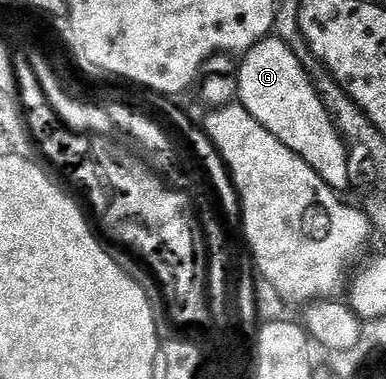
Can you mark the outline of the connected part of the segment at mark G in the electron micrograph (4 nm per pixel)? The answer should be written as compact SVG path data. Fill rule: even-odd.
M275 37L263 39L244 52L238 74L238 101L248 110L250 117L254 117L258 125L270 129L286 149L294 149L294 153L298 153L298 157L302 157L302 161L306 161L306 165L310 165L328 187L344 193L352 179L348 172L349 148L331 123L306 68L290 48Z

